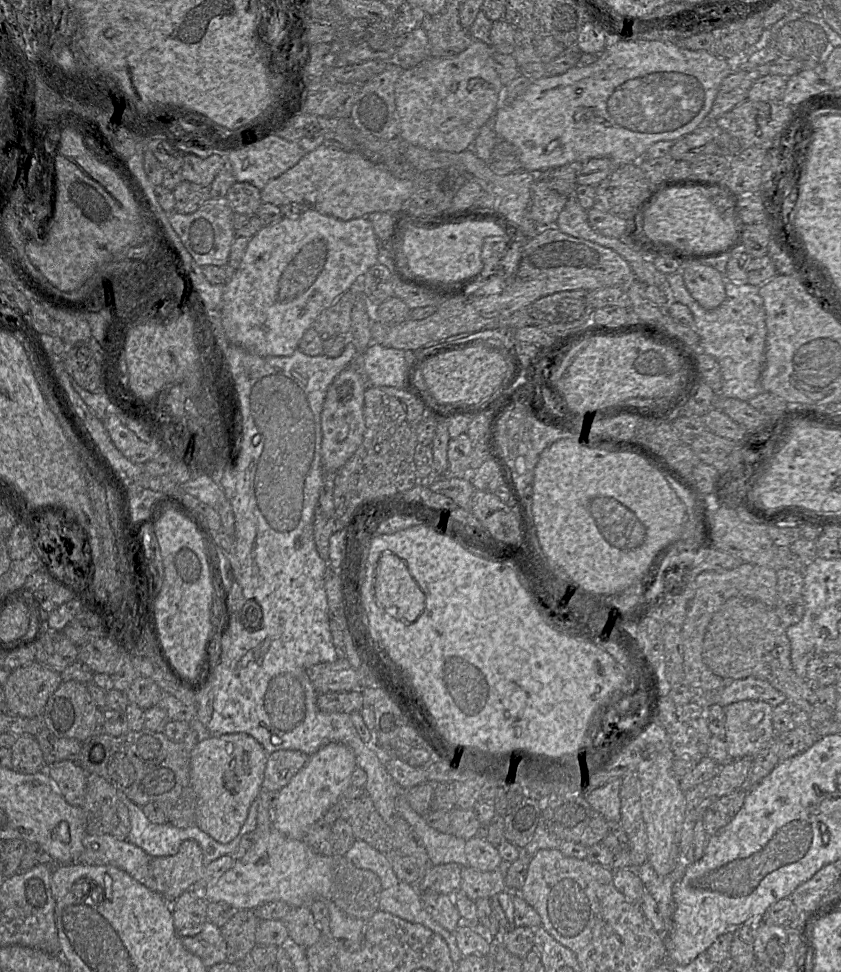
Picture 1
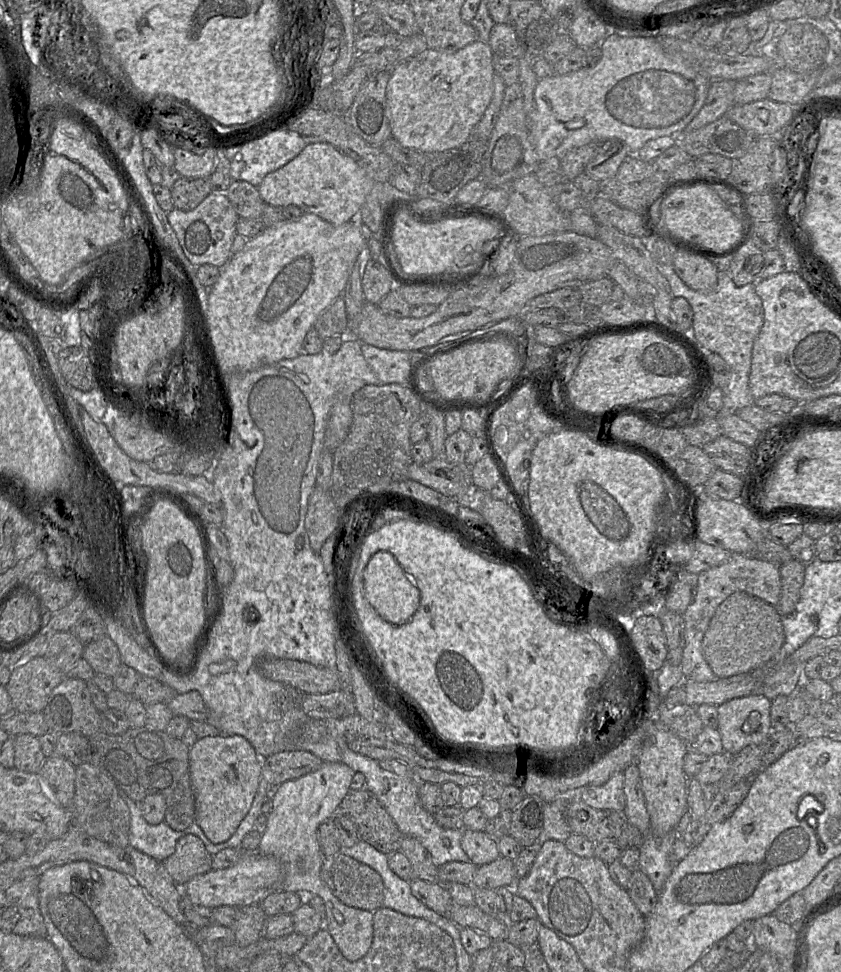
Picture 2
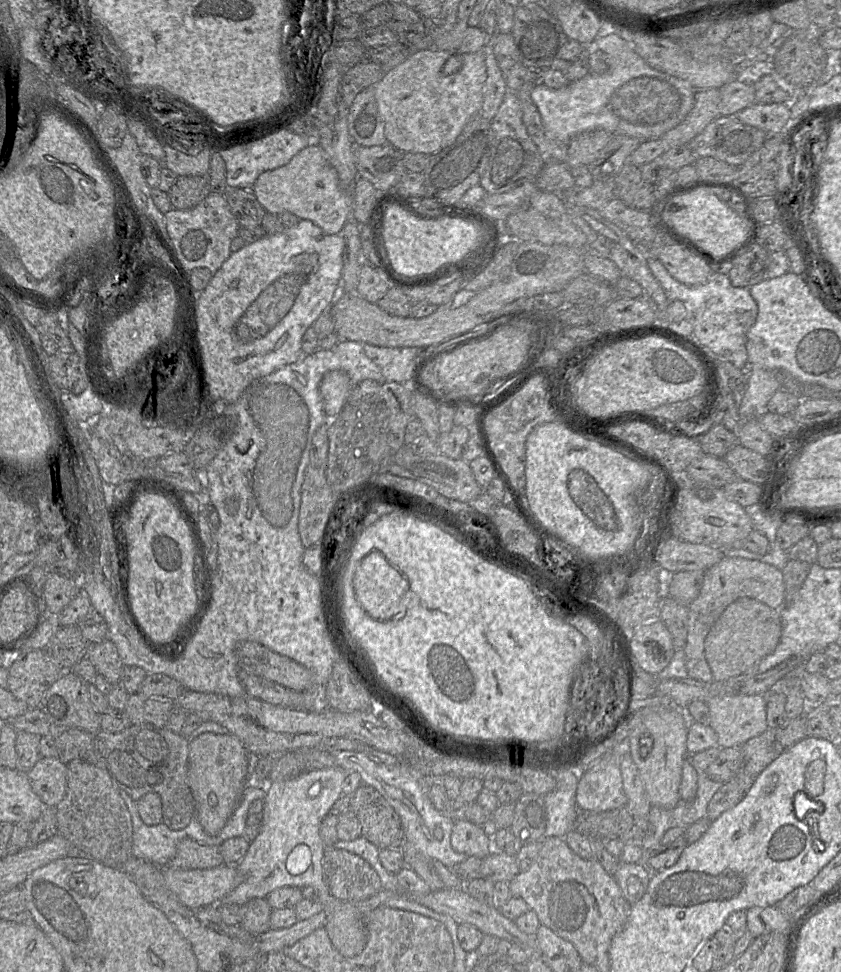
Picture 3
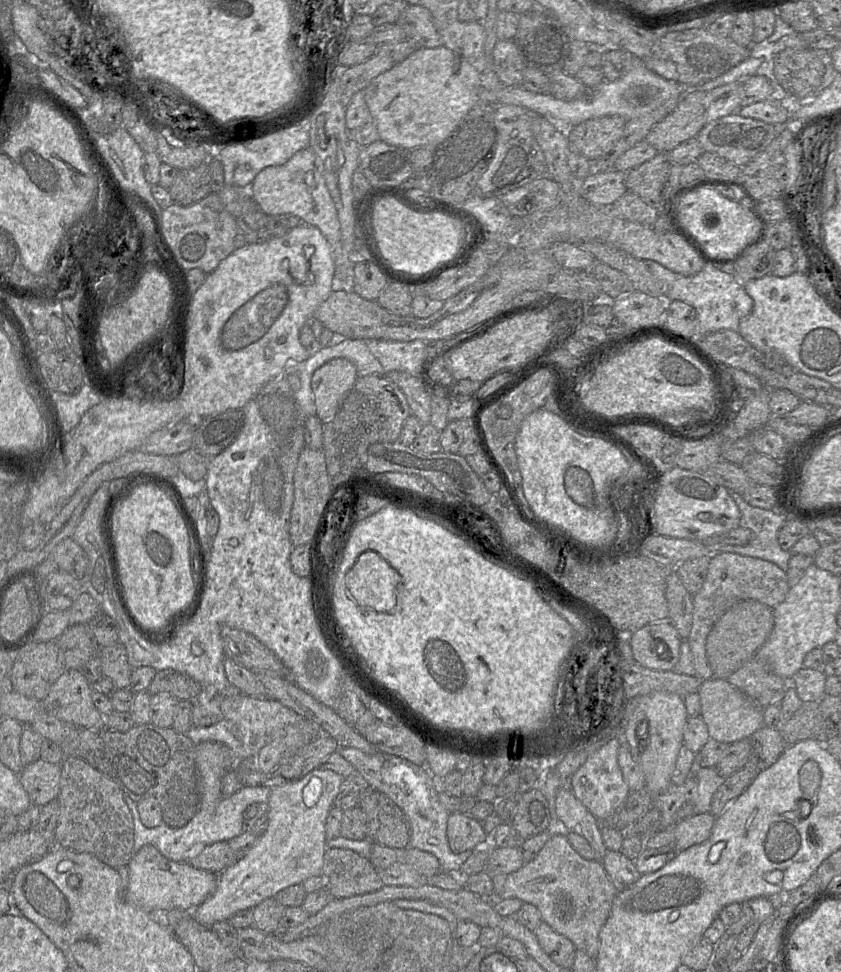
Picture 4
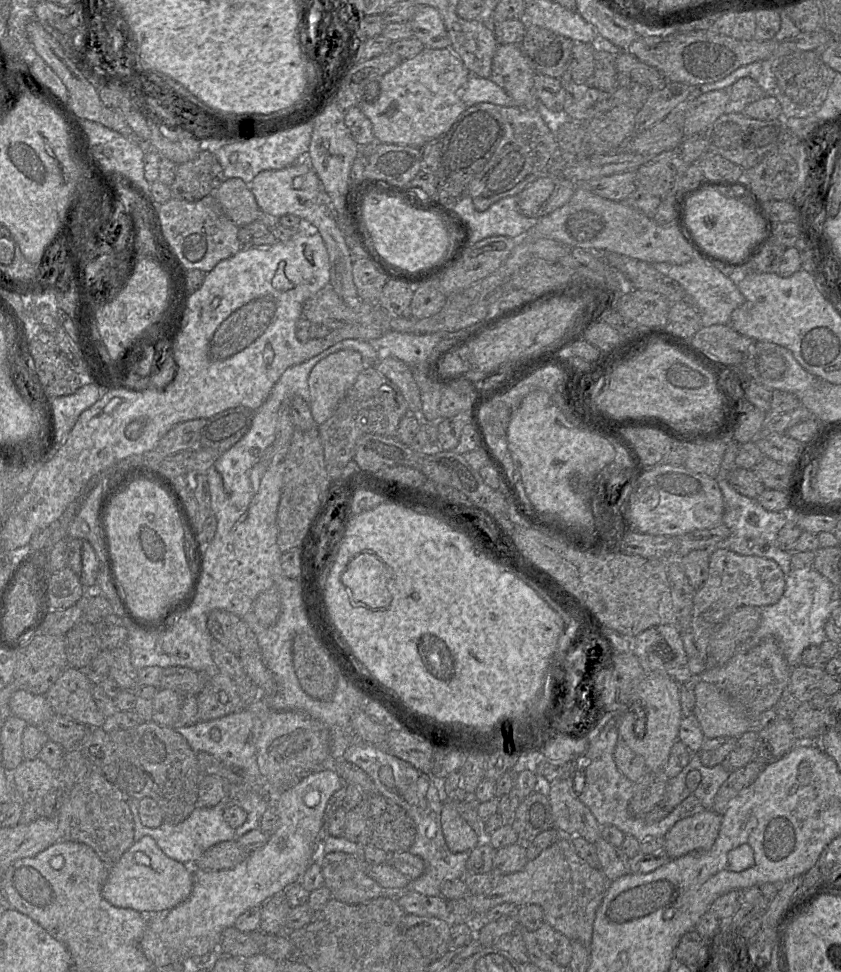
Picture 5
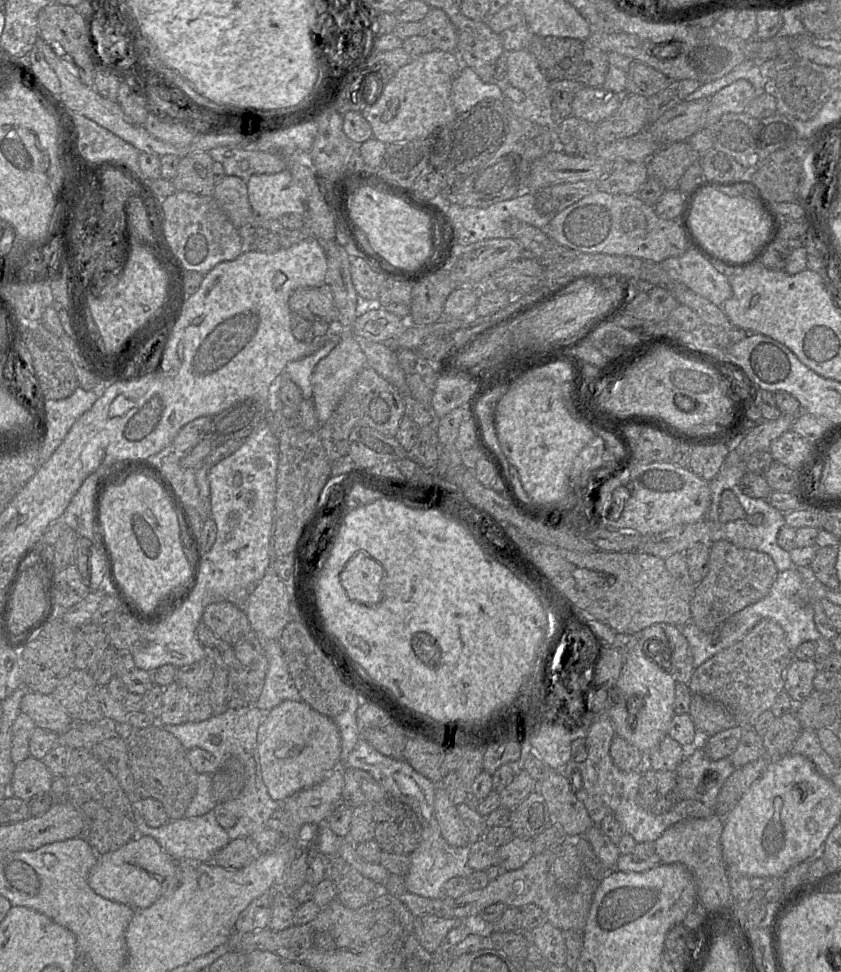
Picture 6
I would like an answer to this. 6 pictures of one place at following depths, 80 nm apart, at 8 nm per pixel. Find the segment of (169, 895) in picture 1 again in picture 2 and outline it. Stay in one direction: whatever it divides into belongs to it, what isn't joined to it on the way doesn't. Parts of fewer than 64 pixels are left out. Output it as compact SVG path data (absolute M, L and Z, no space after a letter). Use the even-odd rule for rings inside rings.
M188 834L177 841L175 852L162 862L162 866L173 882L182 887L193 877L210 871L212 859L202 841Z

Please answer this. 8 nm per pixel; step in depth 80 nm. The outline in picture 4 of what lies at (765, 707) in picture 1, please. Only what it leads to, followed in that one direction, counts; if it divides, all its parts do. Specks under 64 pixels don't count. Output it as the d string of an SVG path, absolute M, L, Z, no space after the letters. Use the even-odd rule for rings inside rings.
M726 679L701 681L697 693L701 704L700 717L706 723L710 739L732 744L743 739L750 739L757 730L764 726L763 708L755 704Z

